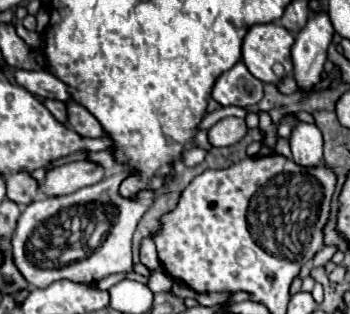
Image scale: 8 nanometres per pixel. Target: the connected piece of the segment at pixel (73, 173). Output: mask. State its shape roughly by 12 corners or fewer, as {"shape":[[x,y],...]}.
{"shape":[[92,162],[50,170],[38,186],[46,196],[72,194],[102,180]]}

